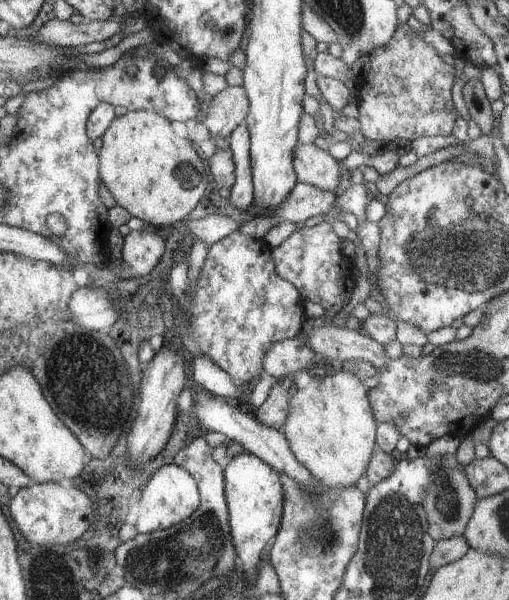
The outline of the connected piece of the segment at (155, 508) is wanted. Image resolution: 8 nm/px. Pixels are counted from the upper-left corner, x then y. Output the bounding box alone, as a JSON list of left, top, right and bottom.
[135,463,201,534]

